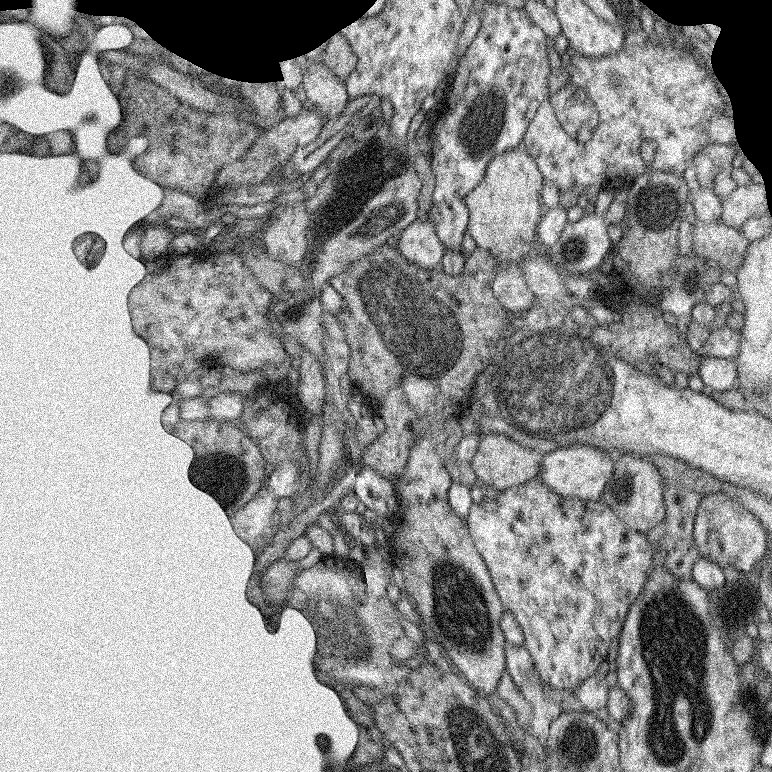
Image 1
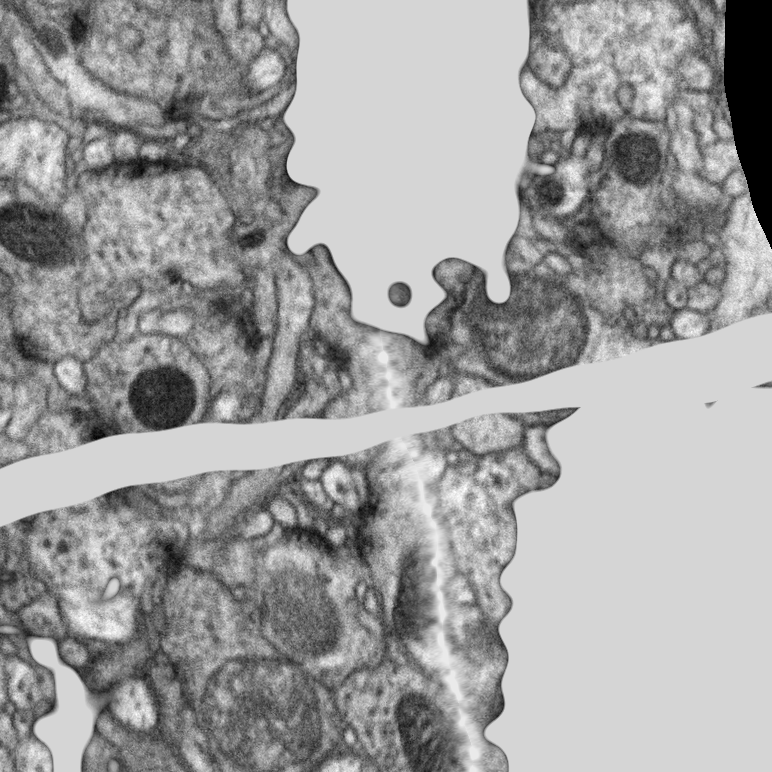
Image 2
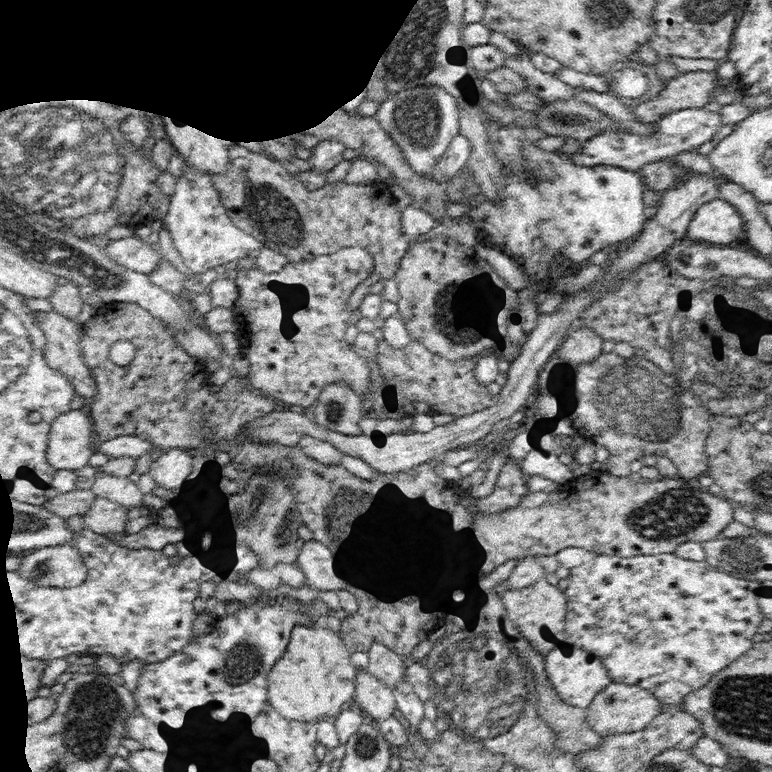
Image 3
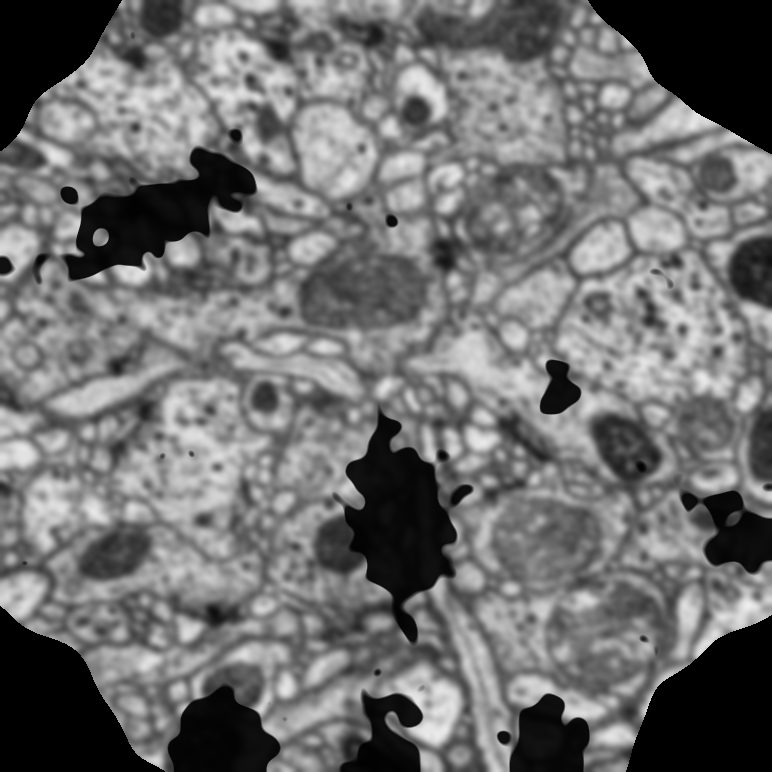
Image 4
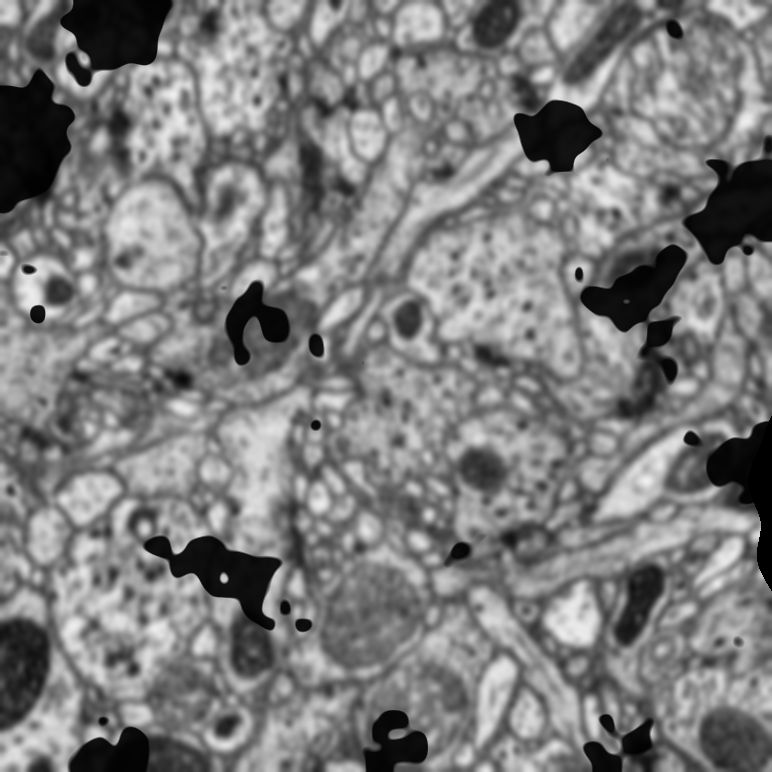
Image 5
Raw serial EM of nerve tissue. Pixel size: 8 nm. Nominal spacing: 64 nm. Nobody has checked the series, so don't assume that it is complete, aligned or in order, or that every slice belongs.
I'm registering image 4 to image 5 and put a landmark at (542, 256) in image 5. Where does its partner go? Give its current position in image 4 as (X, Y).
(144, 486)

